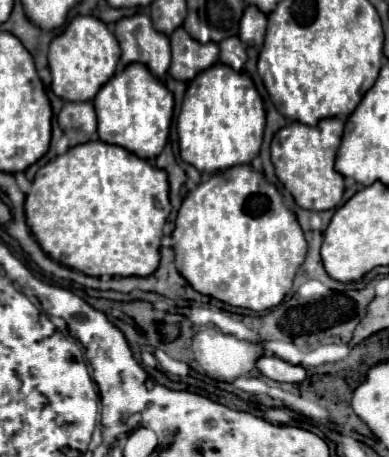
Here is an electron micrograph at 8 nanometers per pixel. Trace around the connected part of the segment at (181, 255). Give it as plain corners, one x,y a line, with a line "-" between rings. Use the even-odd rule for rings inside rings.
238,165
210,175
192,193
188,193
178,211
172,239
176,241
176,269
198,293
250,311
266,311
284,299
292,289
294,275
304,263
308,251
296,215
284,205
278,189
250,165

